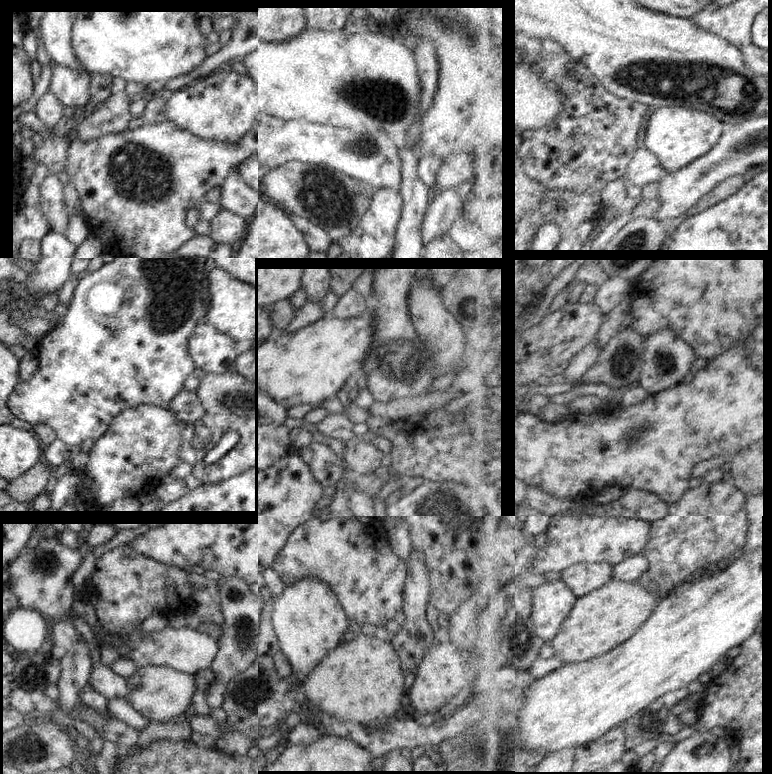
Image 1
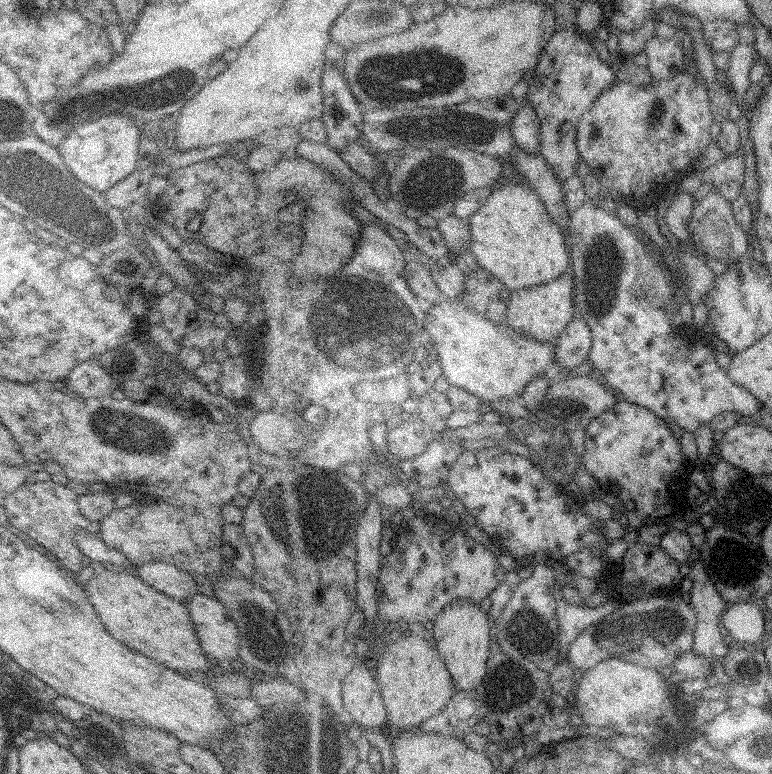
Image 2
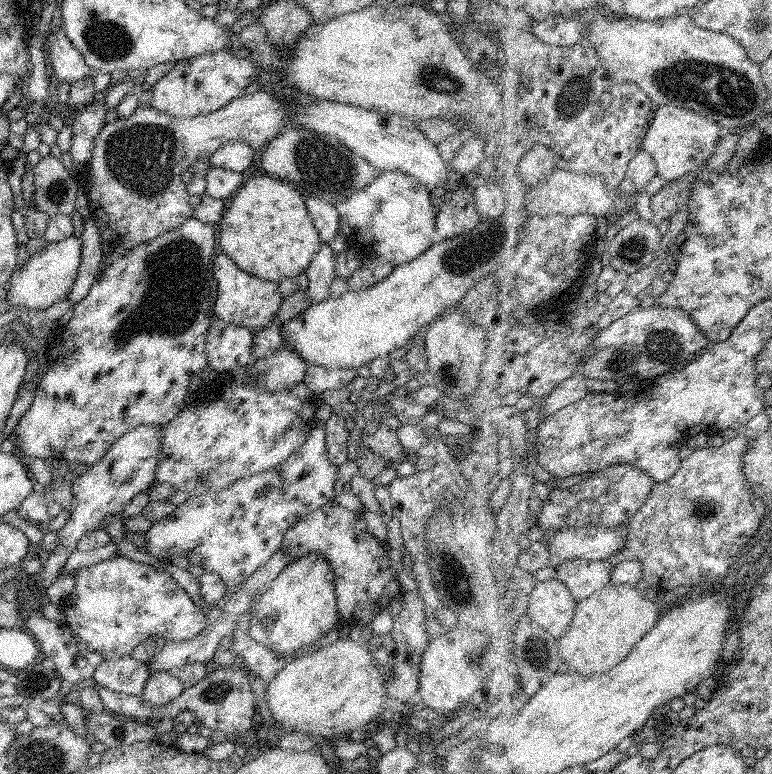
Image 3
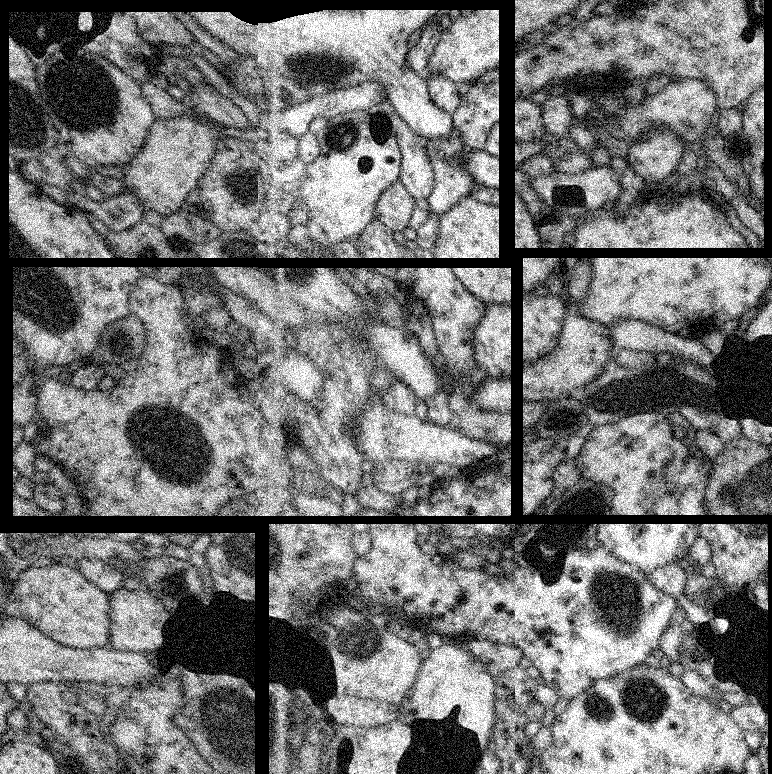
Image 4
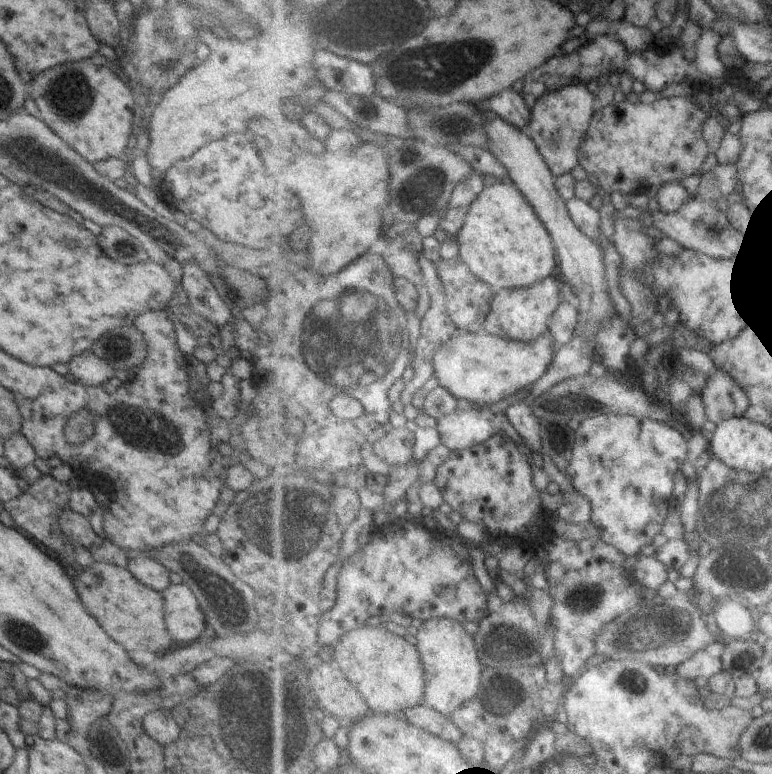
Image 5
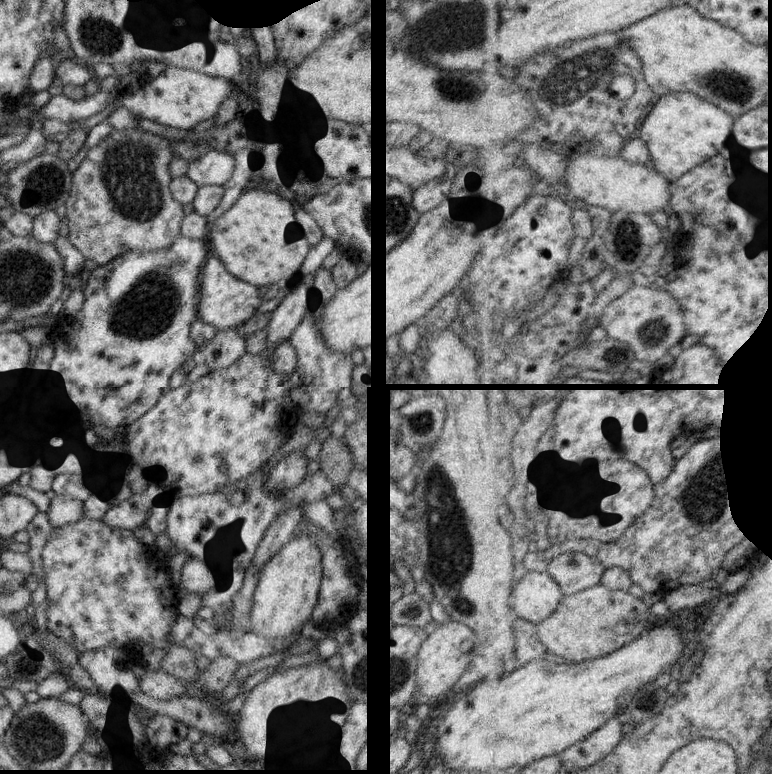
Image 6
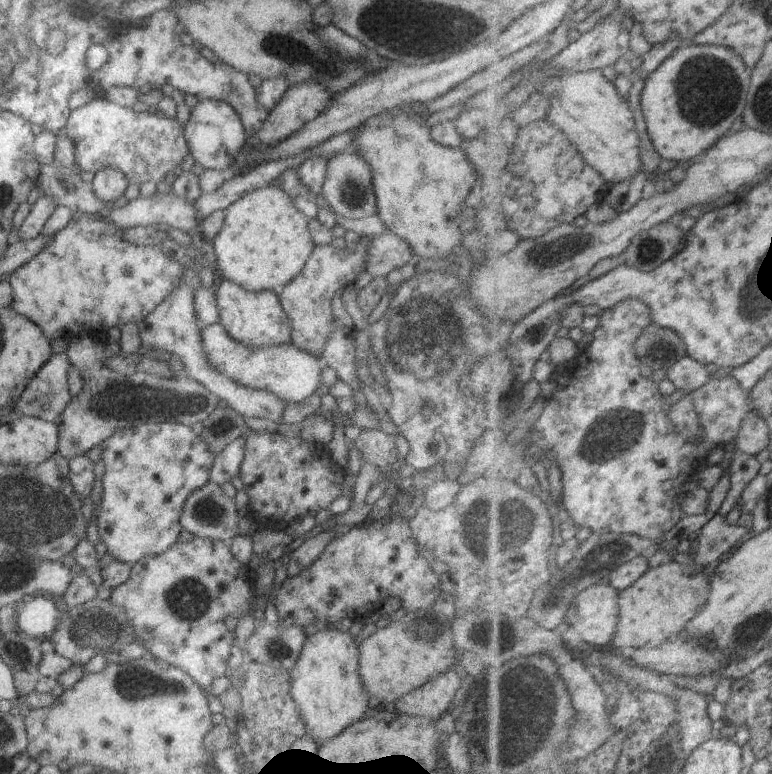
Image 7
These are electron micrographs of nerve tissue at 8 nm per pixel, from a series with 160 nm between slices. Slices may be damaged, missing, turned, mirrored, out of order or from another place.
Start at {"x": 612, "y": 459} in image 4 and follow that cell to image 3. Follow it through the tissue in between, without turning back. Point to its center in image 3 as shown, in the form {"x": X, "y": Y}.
{"x": 103, "y": 492}

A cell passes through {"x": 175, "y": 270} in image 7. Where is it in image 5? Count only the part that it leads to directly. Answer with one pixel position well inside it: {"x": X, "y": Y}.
{"x": 717, "y": 298}

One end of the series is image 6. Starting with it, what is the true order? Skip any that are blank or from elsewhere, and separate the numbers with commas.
6, 3, 1, 2, 5, 7, 4

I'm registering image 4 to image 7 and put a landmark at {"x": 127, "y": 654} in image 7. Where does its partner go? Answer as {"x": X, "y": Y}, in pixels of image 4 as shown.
{"x": 649, "y": 667}

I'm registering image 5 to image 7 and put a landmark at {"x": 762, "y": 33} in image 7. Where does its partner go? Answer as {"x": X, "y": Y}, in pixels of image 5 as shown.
{"x": 9, "y": 33}

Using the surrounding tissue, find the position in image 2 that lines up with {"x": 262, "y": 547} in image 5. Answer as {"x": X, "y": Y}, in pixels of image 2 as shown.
{"x": 282, "y": 552}

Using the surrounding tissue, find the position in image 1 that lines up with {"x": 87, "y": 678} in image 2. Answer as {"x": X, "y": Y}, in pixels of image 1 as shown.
{"x": 663, "y": 672}

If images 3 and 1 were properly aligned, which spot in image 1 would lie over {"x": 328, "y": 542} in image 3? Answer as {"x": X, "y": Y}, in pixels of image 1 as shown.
{"x": 328, "y": 546}

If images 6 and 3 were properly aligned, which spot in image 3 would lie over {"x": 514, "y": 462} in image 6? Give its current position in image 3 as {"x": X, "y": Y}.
{"x": 501, "y": 459}

